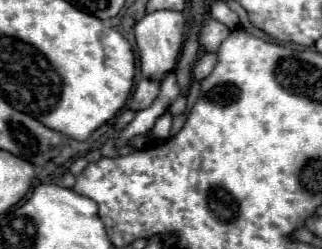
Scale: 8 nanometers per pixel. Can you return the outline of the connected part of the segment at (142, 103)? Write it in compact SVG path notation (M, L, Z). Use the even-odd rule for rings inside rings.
M143 78L137 88L135 88L135 94L131 98L131 110L143 110L147 108L159 94L159 86L161 86L161 80L153 80L153 78Z

